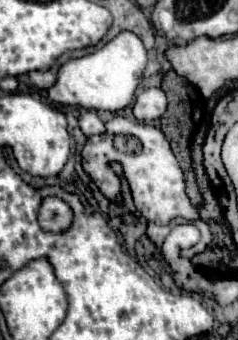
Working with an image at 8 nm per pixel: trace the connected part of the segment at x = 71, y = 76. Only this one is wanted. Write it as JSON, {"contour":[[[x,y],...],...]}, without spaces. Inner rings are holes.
{"contour":[[[122,31],[102,49],[66,61],[58,69],[56,83],[48,89],[48,97],[54,103],[84,107],[92,111],[120,111],[130,105],[146,69],[146,61],[146,49],[138,35],[132,31]]]}

